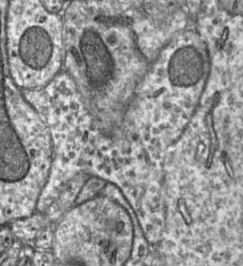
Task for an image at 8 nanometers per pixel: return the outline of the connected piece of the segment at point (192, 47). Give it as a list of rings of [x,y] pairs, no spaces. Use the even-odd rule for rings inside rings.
[[[193,28],[179,32],[160,51],[156,60],[135,89],[127,105],[120,128],[113,136],[103,134],[94,124],[82,95],[73,78],[61,70],[42,88],[21,89],[24,99],[41,116],[49,128],[53,160],[47,181],[36,203],[36,211],[45,213],[48,206],[58,197],[63,187],[78,173],[96,176],[115,184],[133,208],[147,242],[156,247],[166,227],[164,199],[164,160],[167,150],[182,135],[192,118],[210,72],[210,60],[206,44]]]

